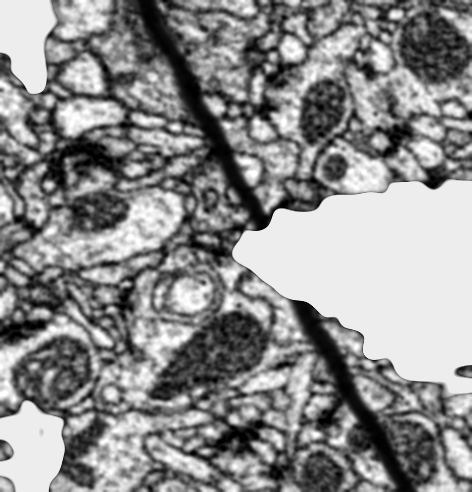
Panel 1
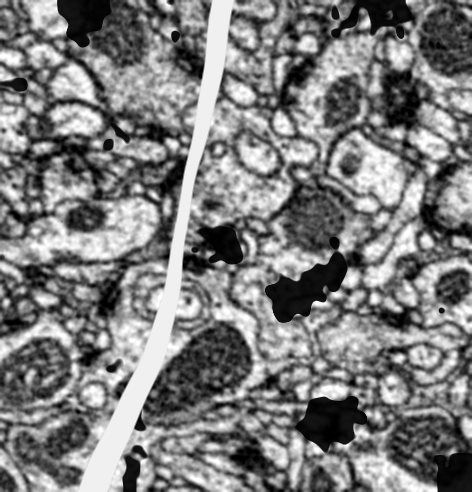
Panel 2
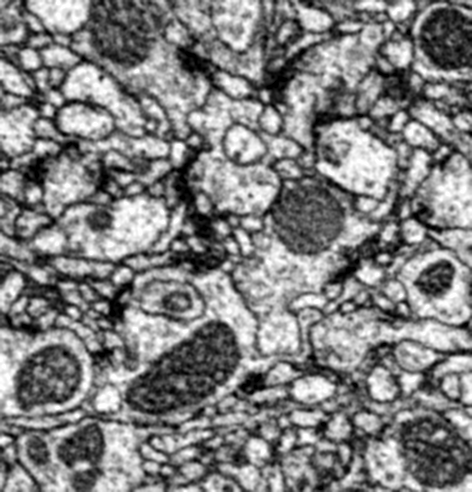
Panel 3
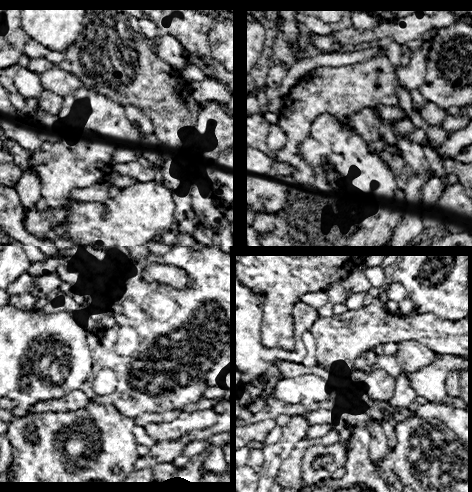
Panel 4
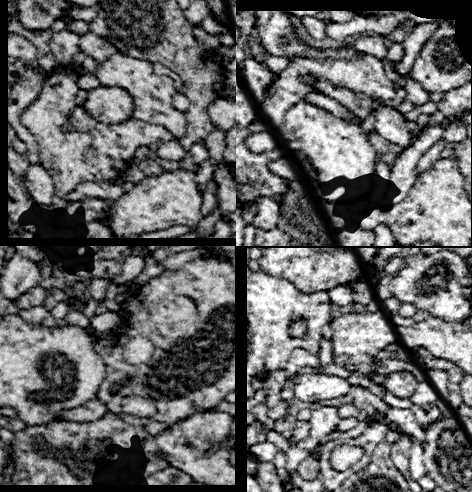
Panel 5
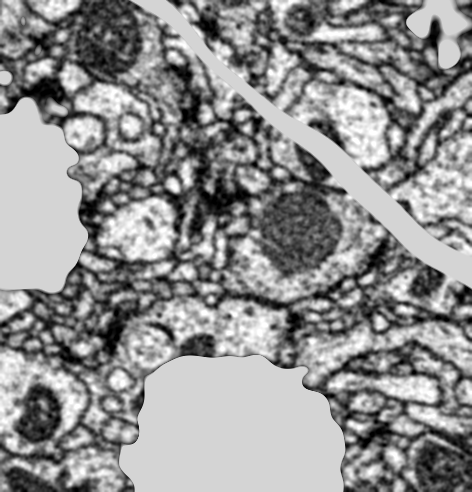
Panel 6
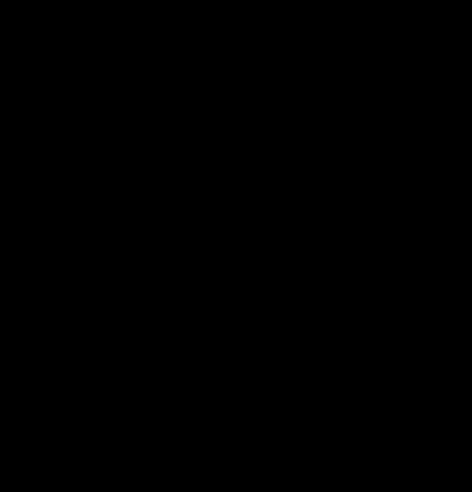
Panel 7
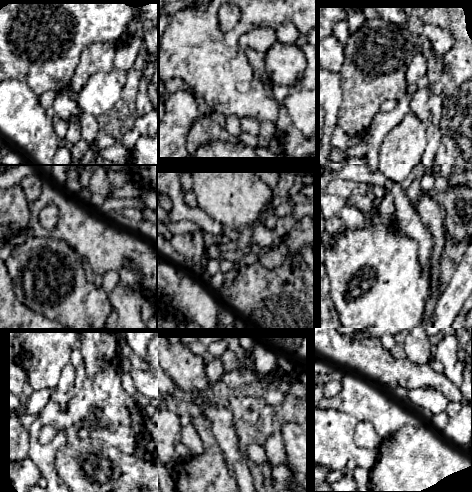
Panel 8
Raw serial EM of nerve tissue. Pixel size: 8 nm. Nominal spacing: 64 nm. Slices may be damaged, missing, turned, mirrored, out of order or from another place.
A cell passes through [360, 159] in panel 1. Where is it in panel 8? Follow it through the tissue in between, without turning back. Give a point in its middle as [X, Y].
[375, 283]

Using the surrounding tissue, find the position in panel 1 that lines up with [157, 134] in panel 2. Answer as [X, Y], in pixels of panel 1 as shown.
[187, 122]

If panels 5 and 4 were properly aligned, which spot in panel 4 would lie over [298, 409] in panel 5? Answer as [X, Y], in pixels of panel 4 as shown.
[275, 413]

